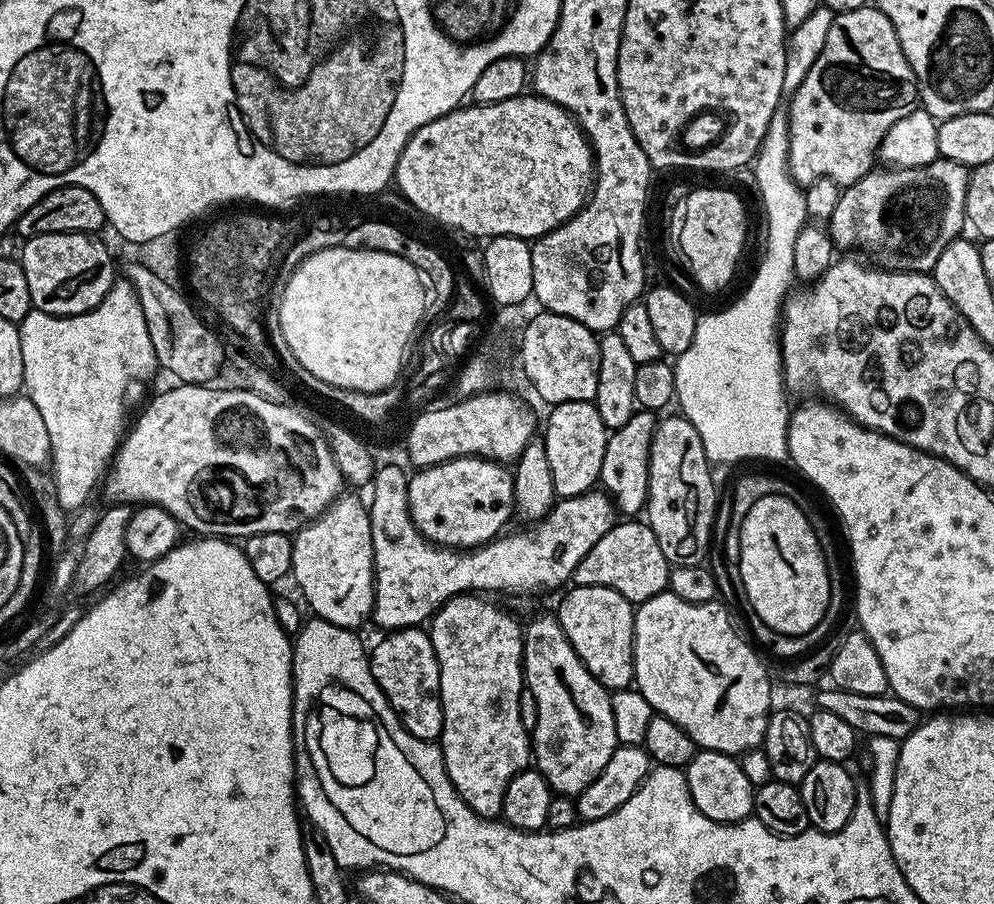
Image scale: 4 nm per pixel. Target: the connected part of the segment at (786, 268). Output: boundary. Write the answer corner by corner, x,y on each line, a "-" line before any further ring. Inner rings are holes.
781,106
776,109
774,118
770,118
770,126
766,130
764,140
760,143
760,151
756,154
754,161
756,167
756,188
760,191
760,200
764,203
764,220
768,223
768,237
764,240
764,253
760,256
760,265
756,268
756,273
752,276
752,281
748,284
748,289
733,302
729,308
724,308
721,312
712,312
709,316
701,315
696,321
694,330
694,342
686,346
686,350
679,353
674,361
675,369
675,403
680,403
679,411
698,430
698,438
702,438
702,446
706,450
709,461
716,464
736,464
739,460
780,460
788,456
788,418
790,407
788,408
789,397
786,395
784,387
784,363
780,361
780,337
778,329
782,323
782,309
784,301
787,300
789,292
793,291
796,271
794,270
794,242
798,242
798,234
803,230
804,225
809,223
810,217
806,210
806,198
804,188
792,179
788,172
788,110

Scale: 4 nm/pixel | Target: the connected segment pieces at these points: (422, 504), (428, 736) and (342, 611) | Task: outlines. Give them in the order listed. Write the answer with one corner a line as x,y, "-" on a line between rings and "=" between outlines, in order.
458,456
431,468
421,468
411,473
408,481
408,509
414,526
437,546
457,550
471,550
480,544
496,539
505,531
504,523
514,516
516,495
512,485
513,473
503,463
485,460
483,456
=
423,627
389,631
370,648
370,667
388,705
396,711
400,725
423,740
439,741
442,730
440,705
440,667
431,635
=
341,494
325,512
295,533
290,576
300,583
300,592
304,595
305,602
316,611
313,613
319,619
334,626
359,629
359,624
371,617
372,604
376,601
376,585
372,571
372,531
365,501
360,501
356,496

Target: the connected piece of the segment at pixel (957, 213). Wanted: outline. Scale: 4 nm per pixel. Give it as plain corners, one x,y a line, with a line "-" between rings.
938,158
924,168
881,167
868,172
861,180
847,185
838,198
838,206
834,206
832,219
826,227
832,234
833,245
840,248
865,248
873,256
879,267
893,272
931,273
932,267
942,258
942,250
950,246
950,242
961,235
966,228
966,190
968,189
968,173
964,164
953,160

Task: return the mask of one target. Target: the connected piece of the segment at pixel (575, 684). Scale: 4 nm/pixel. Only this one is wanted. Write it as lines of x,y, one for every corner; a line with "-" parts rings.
555,615
540,616
530,621
523,633
524,683
533,692
537,703
537,724
530,732
530,756
536,771
544,775
553,793
575,798
590,786
590,782
594,782
594,778
598,778
598,774
602,774
602,766
610,762
610,754
614,754
618,746
612,698
609,689
600,685
594,674
586,670

